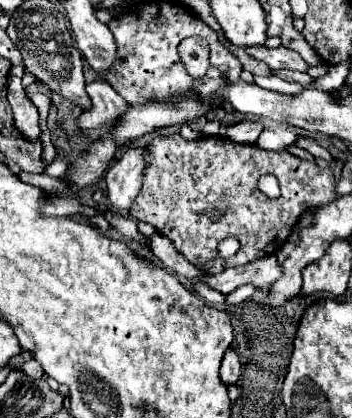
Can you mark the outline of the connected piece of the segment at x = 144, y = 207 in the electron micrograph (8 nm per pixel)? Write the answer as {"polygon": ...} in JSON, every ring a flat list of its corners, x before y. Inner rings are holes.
{"polygon":[[172,133,158,135,148,143,144,185,140,195,134,199,134,205,130,207,130,217,152,223,158,229,158,233,168,237,190,263,202,265,202,269,214,275,224,267,244,265,266,253,276,253,286,243,302,213,312,211,316,207,324,207,336,199,336,179,330,167,320,169,316,163,298,159,284,149,266,151,258,145,242,145,222,137,200,137,194,141,186,141,178,133],[262,173,272,173,278,177,282,189,282,195,278,199,268,199,258,189,258,177],[226,237,236,237,240,241,240,249,228,261,222,259,218,253,218,243]]}

